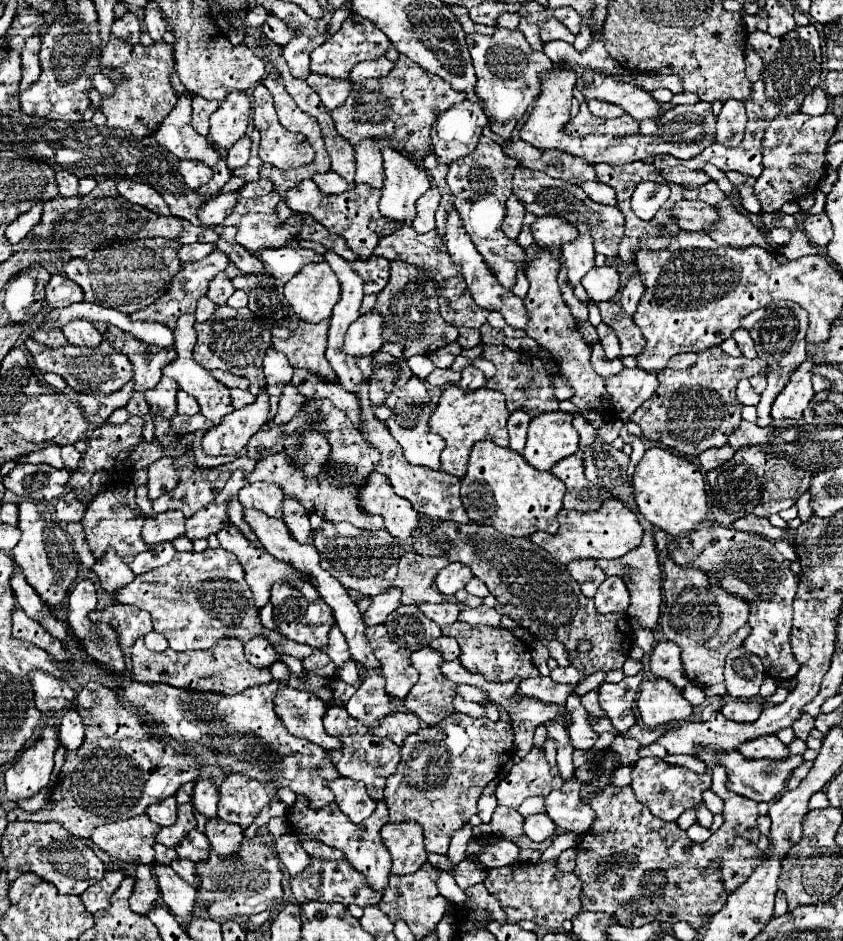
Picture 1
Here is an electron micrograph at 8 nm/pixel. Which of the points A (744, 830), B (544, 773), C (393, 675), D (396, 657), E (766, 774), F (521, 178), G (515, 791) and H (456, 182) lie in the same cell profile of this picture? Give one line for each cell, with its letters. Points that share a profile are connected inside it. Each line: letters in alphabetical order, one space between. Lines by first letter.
A
B G
C D
E
F
H

